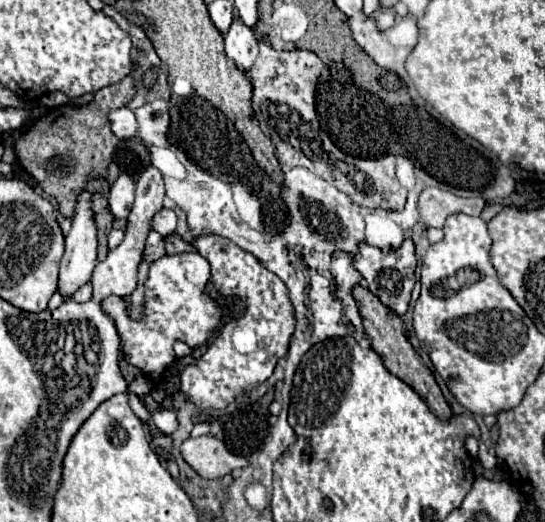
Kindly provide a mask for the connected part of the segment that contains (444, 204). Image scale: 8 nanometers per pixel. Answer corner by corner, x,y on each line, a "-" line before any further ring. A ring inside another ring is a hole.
432,187
432,189
422,191
418,209
420,209
422,223
426,227
442,227
448,215
458,213
458,211
468,213
468,215
480,215
486,205
488,205
488,201
482,197
464,199
464,197
456,197
450,191

